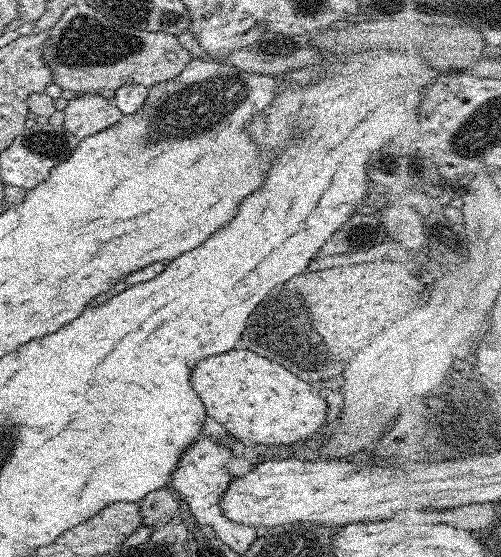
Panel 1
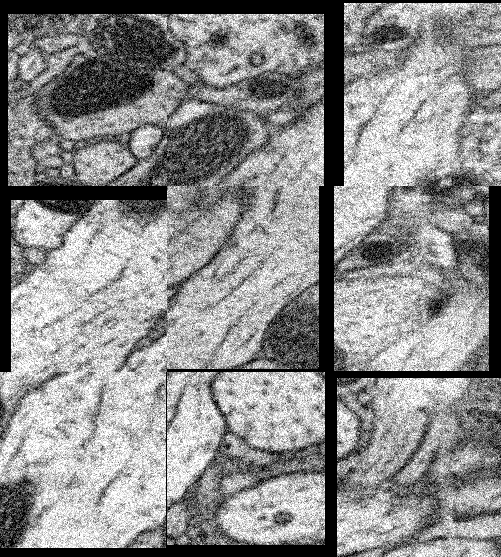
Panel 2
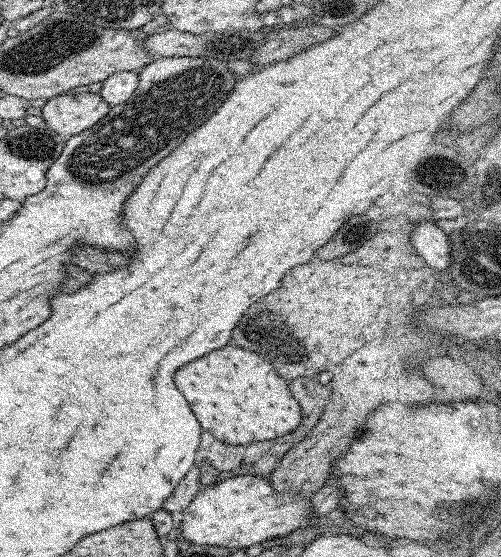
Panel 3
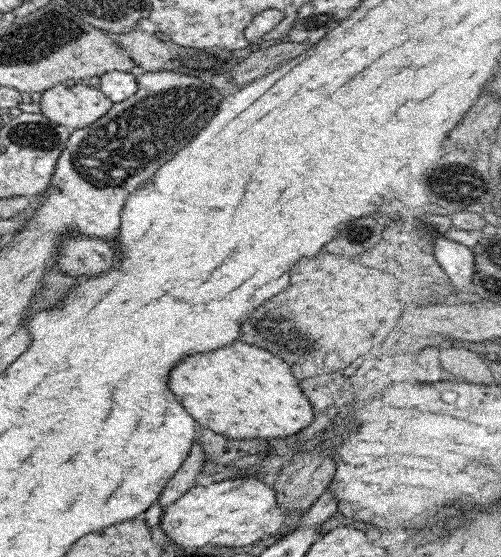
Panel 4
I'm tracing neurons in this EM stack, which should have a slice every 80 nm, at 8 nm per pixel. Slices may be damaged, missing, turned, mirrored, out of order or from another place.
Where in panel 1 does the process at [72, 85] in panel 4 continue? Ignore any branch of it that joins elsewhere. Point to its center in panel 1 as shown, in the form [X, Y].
[84, 116]

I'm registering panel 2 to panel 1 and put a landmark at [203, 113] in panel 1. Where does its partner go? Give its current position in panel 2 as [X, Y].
[207, 154]

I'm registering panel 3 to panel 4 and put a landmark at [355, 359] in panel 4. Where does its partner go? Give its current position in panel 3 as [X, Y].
[335, 362]

